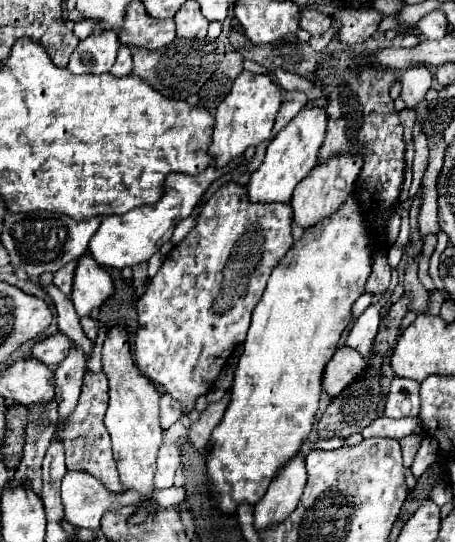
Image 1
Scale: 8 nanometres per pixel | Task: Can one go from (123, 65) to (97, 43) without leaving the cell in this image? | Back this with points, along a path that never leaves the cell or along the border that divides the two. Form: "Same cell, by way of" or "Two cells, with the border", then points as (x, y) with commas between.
Two cells, with the border (110, 73), (110, 70), (114, 65), (118, 53), (118, 48), (120, 47), (121, 43)

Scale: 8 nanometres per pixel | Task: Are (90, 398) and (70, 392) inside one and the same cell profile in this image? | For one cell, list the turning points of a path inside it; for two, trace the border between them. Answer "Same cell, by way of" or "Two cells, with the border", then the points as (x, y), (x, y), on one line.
Two cells, with the border (58, 426), (65, 424), (66, 420), (74, 413), (74, 410), (78, 405), (78, 400), (80, 399), (84, 374), (88, 370)

